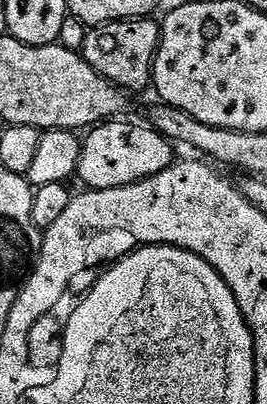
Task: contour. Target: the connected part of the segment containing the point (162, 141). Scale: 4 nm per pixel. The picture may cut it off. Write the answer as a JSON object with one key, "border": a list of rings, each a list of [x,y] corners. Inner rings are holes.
{"border":[[[119,122],[100,123],[86,133],[87,137],[82,137],[77,176],[87,183],[84,185],[88,189],[109,190],[136,184],[153,174],[161,174],[161,170],[176,163],[176,149],[172,141],[155,131],[154,127],[142,128],[139,124],[117,123]]]}

